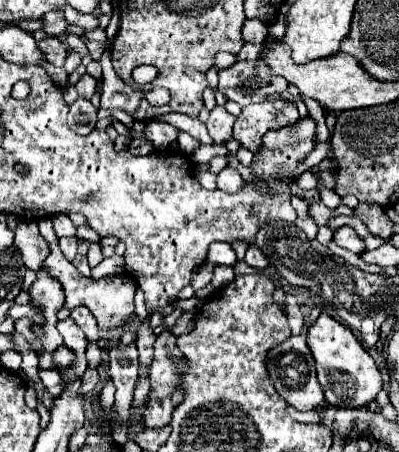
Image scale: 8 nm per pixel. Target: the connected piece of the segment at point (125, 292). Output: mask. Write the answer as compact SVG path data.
M43 219L39 221L39 231L41 235L49 241L51 245L51 253L43 265L45 271L49 271L55 279L61 281L63 285L63 291L65 291L65 307L67 309L73 309L77 305L85 305L93 317L97 319L97 325L101 331L105 329L115 329L115 327L123 327L129 317L135 313L135 305L133 305L133 297L135 297L135 291L137 291L137 285L133 281L127 281L123 273L119 275L109 275L109 277L103 277L103 279L89 279L89 277L83 277L73 265L71 261L67 261L57 245L57 237L53 233L53 223L51 219Z

